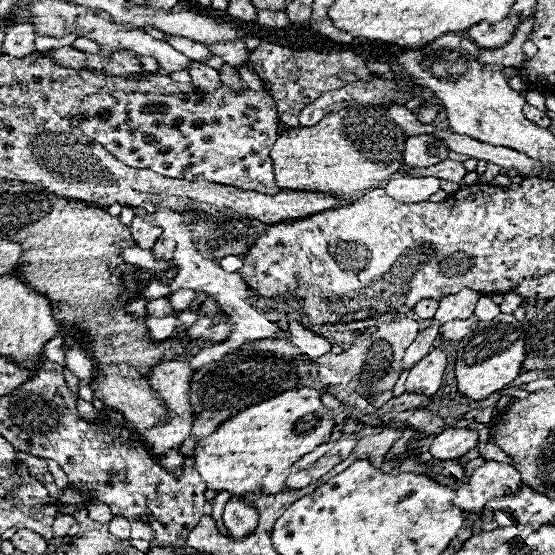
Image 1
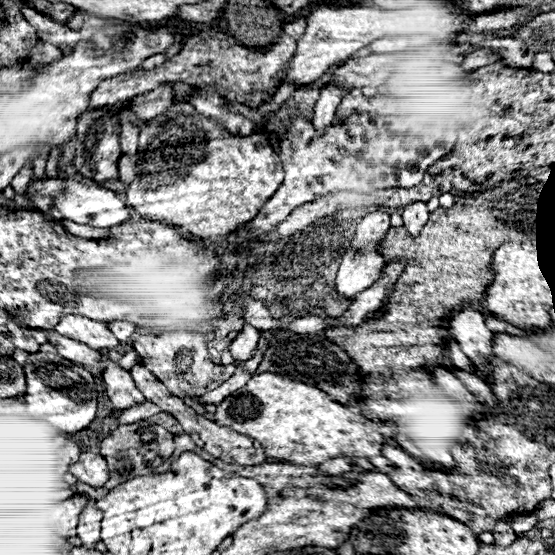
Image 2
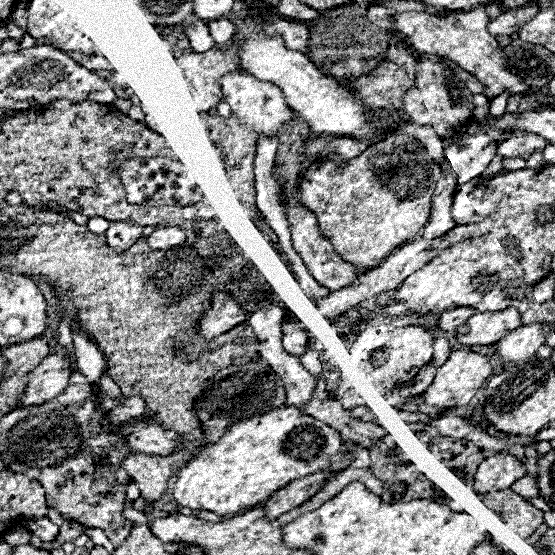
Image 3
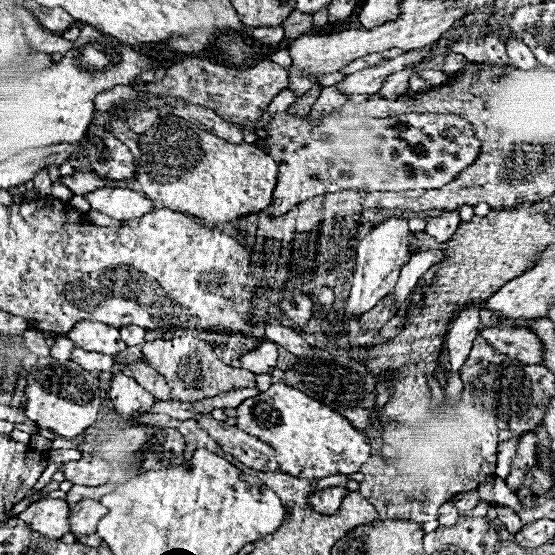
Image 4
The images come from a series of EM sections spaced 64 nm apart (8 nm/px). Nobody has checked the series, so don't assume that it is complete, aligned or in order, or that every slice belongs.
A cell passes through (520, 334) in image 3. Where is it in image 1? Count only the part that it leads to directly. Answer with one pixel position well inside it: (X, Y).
(455, 331)

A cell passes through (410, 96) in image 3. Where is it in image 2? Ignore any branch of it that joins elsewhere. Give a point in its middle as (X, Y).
(147, 104)

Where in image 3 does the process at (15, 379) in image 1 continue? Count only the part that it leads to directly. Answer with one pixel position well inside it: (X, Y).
(49, 381)

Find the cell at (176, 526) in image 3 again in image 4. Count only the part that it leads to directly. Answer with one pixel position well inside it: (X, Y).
(304, 538)

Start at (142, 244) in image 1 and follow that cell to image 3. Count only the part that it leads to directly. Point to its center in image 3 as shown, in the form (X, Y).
(122, 236)

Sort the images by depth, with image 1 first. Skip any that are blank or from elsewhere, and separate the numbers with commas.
1, 4, 2, 3

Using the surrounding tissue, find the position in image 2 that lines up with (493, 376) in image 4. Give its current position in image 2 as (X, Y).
(538, 402)

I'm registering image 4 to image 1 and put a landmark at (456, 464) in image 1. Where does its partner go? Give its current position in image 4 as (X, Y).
(82, 496)

